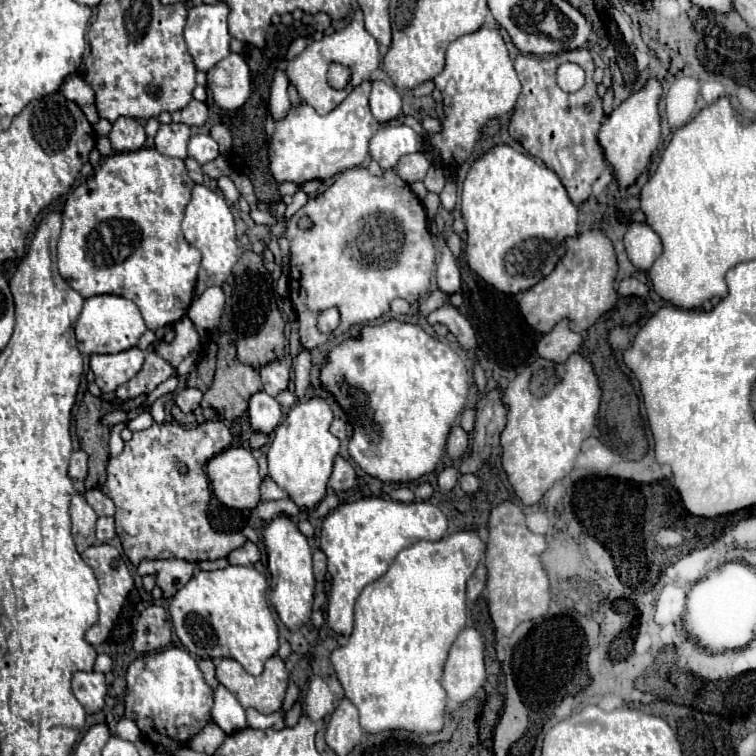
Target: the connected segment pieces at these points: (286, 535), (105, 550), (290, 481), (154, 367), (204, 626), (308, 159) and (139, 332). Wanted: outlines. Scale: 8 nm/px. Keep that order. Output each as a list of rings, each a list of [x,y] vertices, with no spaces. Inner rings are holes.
[[[288,517],[272,519],[264,529],[264,543],[268,549],[268,567],[272,573],[270,583],[270,603],[274,605],[280,621],[286,629],[296,631],[308,625],[314,601],[314,571],[312,571],[312,549],[306,537]]]
[[[92,545],[88,547],[84,553],[82,553],[82,559],[94,569],[96,573],[96,579],[98,579],[98,585],[100,585],[100,595],[98,595],[98,609],[100,609],[100,617],[98,617],[98,623],[86,633],[86,639],[88,643],[92,645],[100,645],[106,641],[114,621],[118,619],[118,613],[128,597],[128,593],[134,589],[134,579],[132,579],[132,573],[130,569],[126,567],[126,563],[122,561],[120,553],[116,547],[112,545]]]
[[[312,397],[306,403],[294,405],[286,421],[274,431],[274,439],[268,449],[268,475],[300,509],[316,507],[326,495],[332,463],[340,449],[340,441],[328,431],[332,419],[334,415],[328,403],[320,397]]]
[[[150,351],[146,355],[146,361],[140,369],[140,373],[130,379],[126,385],[120,385],[116,389],[116,397],[114,397],[114,405],[122,405],[128,399],[140,397],[144,393],[154,391],[162,381],[166,381],[170,375],[174,375],[174,367],[168,361],[162,361],[162,357],[158,357],[154,351]]]
[[[228,565],[216,571],[198,571],[170,601],[170,617],[178,639],[196,657],[202,659],[230,657],[242,663],[242,667],[250,675],[260,675],[264,669],[264,661],[276,655],[278,651],[278,627],[266,601],[266,589],[268,589],[266,577],[260,571],[256,571],[253,565],[250,567]]]
[[[362,81],[358,87],[352,89],[352,93],[336,109],[332,109],[326,115],[318,115],[316,109],[304,101],[300,101],[298,105],[290,105],[288,115],[282,119],[276,119],[276,123],[274,123],[274,135],[272,135],[270,151],[268,151],[270,153],[270,171],[276,179],[276,183],[278,185],[282,185],[282,183],[302,185],[304,181],[310,181],[310,179],[324,181],[344,169],[362,165],[368,157],[370,137],[378,131],[378,121],[372,117],[370,107],[368,107],[368,95],[370,95],[370,81]]]
[[[94,295],[84,301],[82,313],[76,321],[76,341],[80,353],[120,353],[130,347],[136,347],[144,335],[146,325],[140,309],[134,301],[118,295]]]

